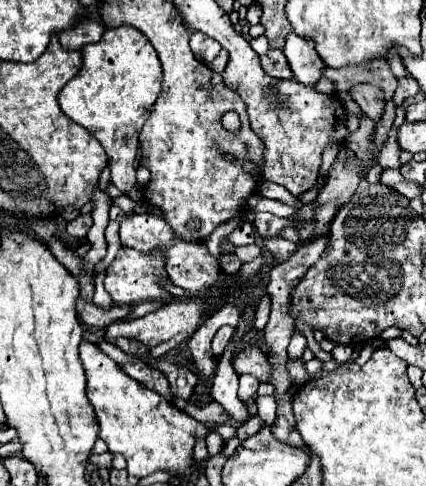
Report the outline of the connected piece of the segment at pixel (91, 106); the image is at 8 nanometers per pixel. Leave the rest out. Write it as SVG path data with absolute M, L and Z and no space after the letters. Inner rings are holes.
M135 27L107 29L99 43L81 49L81 71L61 89L57 101L61 111L75 123L83 125L105 147L111 167L111 183L127 193L137 185L139 131L159 95L163 69L149 39Z

